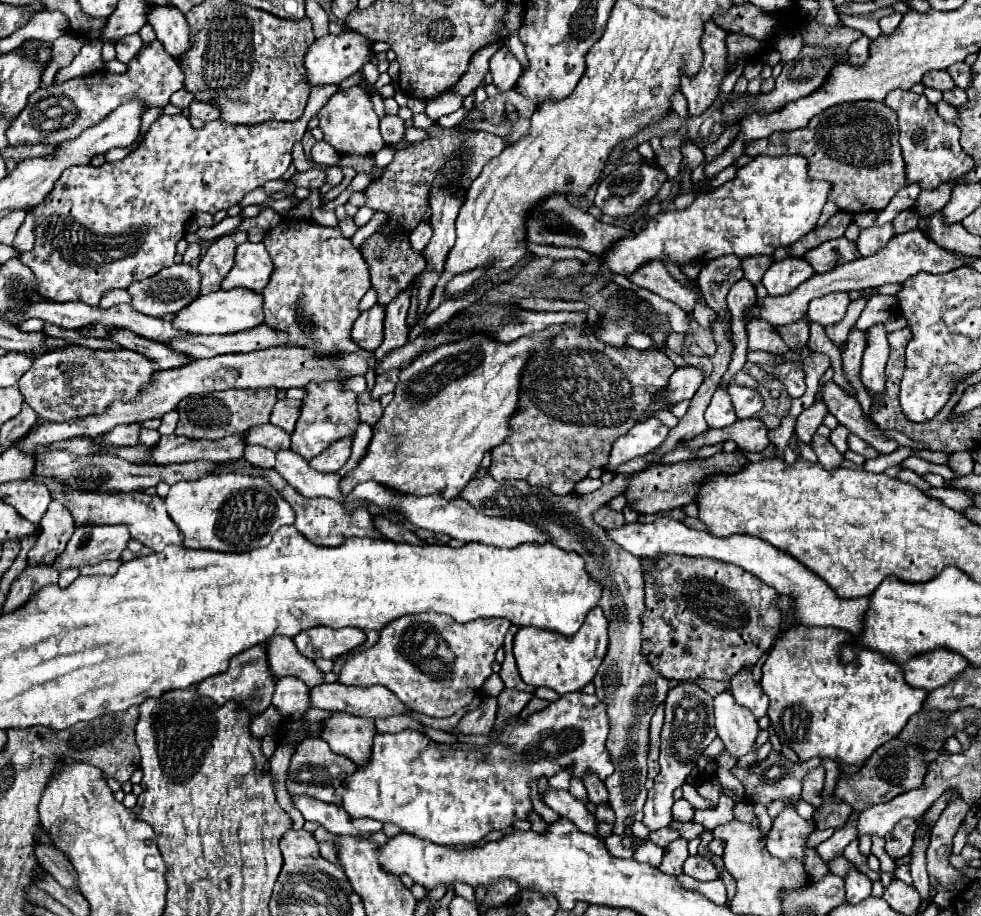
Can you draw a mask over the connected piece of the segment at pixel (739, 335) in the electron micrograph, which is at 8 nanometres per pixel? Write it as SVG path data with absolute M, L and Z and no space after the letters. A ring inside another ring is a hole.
M740 279L732 285L728 293L728 309L732 313L732 337L734 337L734 355L728 370L721 379L721 386L727 387L730 380L744 365L744 353L746 353L746 323L744 323L744 311L756 303L756 289L748 279Z

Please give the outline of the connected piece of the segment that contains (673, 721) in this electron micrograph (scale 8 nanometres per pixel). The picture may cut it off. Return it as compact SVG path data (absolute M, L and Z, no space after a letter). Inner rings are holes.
M680 683L668 691L664 701L664 727L662 727L662 745L660 745L660 775L654 779L654 787L648 791L648 799L644 805L642 823L650 831L658 831L672 823L672 791L684 785L684 779L696 765L696 759L702 751L714 741L714 697L708 695L694 683Z

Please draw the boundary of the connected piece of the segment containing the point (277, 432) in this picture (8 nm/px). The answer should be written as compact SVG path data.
M260 425L260 427L252 427L248 431L248 443L254 445L264 445L272 451L278 449L290 449L290 433L286 433L284 429L276 427L276 425Z

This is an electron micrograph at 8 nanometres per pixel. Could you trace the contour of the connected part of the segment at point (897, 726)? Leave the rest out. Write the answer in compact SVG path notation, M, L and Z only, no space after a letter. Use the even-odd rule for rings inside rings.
M797 625L784 631L776 639L762 667L764 675L760 685L764 693L770 697L768 715L772 727L778 739L796 751L800 761L808 761L812 757L832 757L838 763L862 765L878 747L896 737L914 713L922 711L924 701L928 697L928 691L910 687L904 681L900 667L894 661L880 655L880 651L868 651L866 647L860 647L852 663L842 663L838 657L838 649L846 643L852 645L852 635L846 631L832 627L822 629Z

